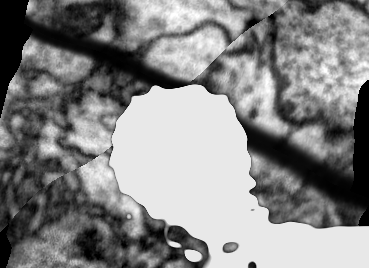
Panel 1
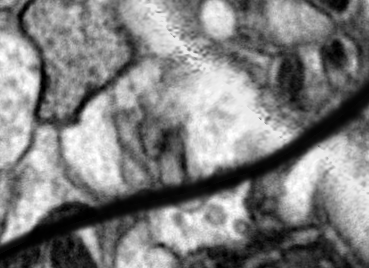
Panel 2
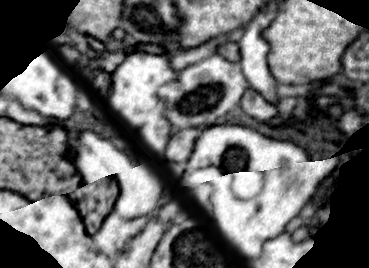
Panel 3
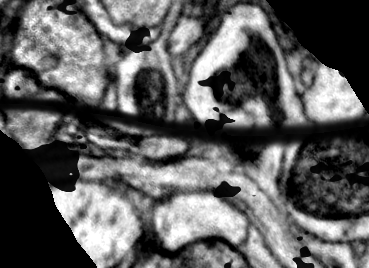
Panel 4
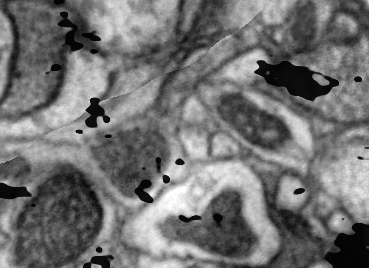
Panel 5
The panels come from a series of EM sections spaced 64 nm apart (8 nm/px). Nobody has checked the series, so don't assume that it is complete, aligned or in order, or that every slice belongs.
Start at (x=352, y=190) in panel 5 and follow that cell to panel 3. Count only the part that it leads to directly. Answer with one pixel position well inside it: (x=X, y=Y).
(x=309, y=34)

